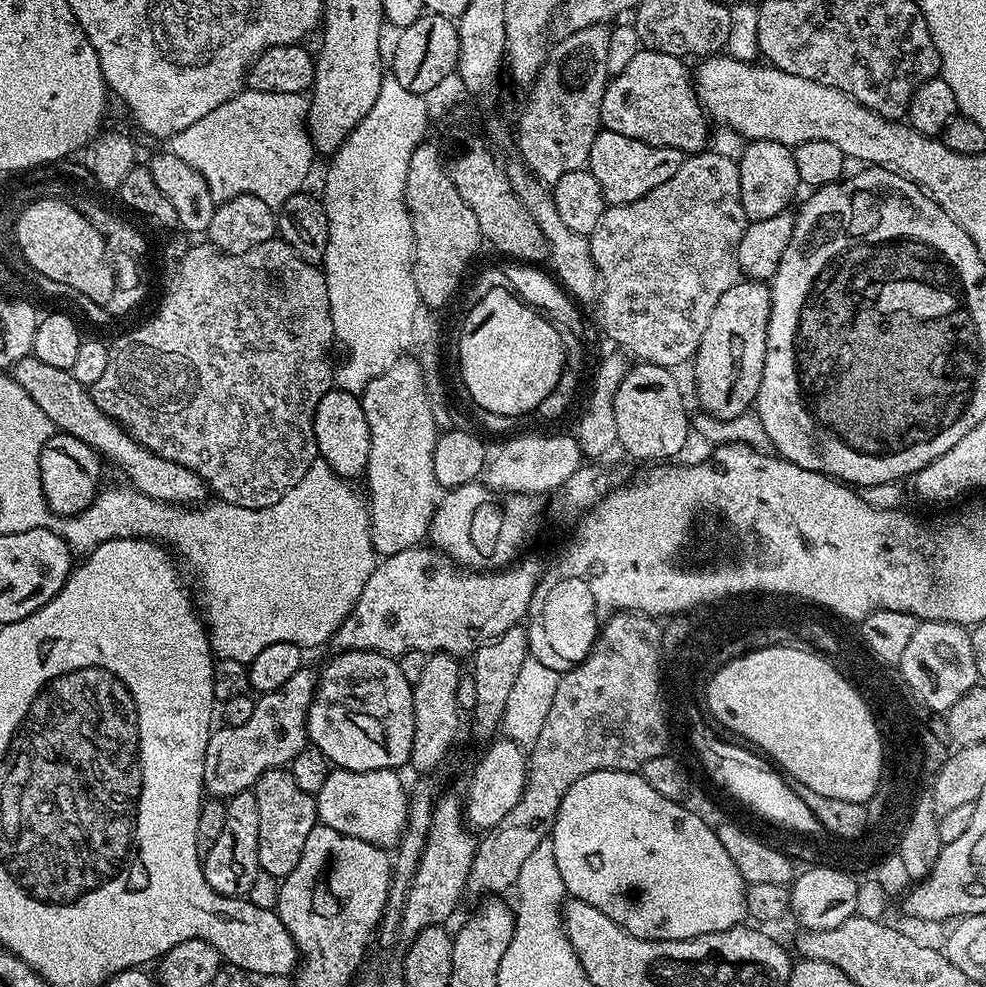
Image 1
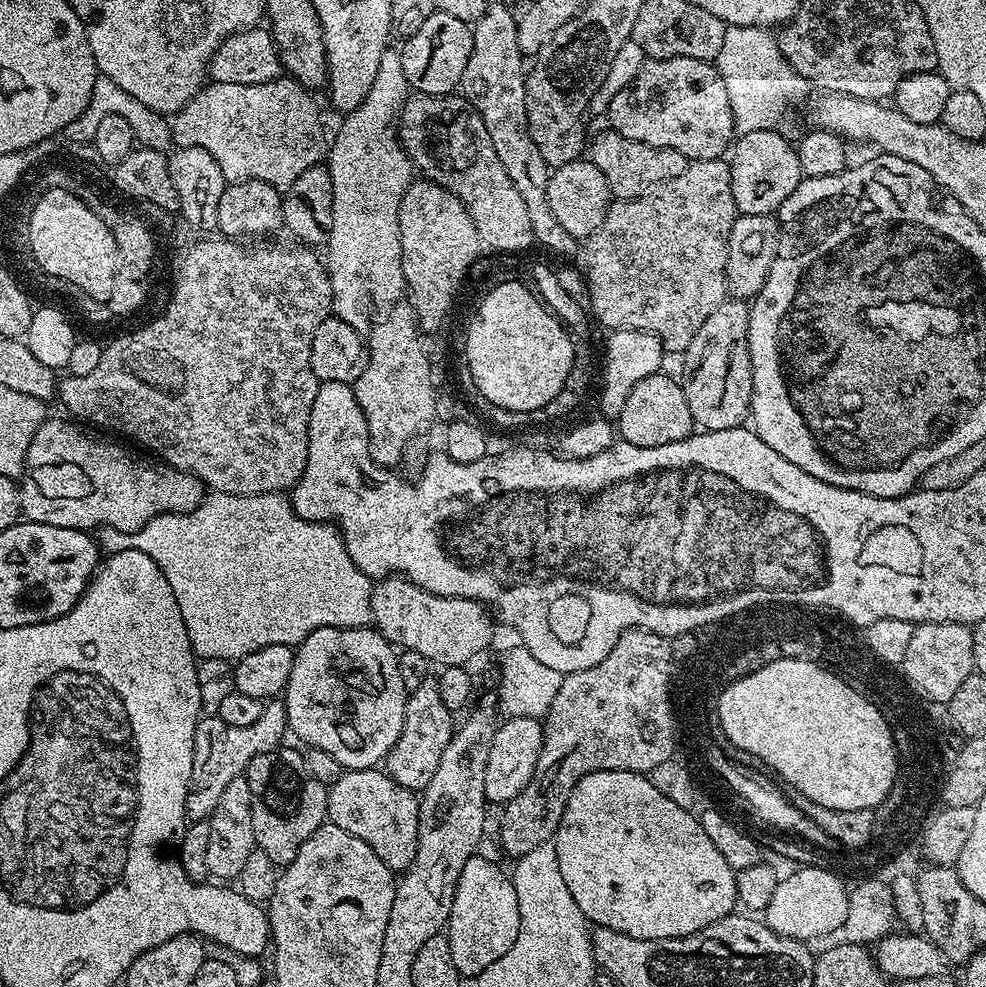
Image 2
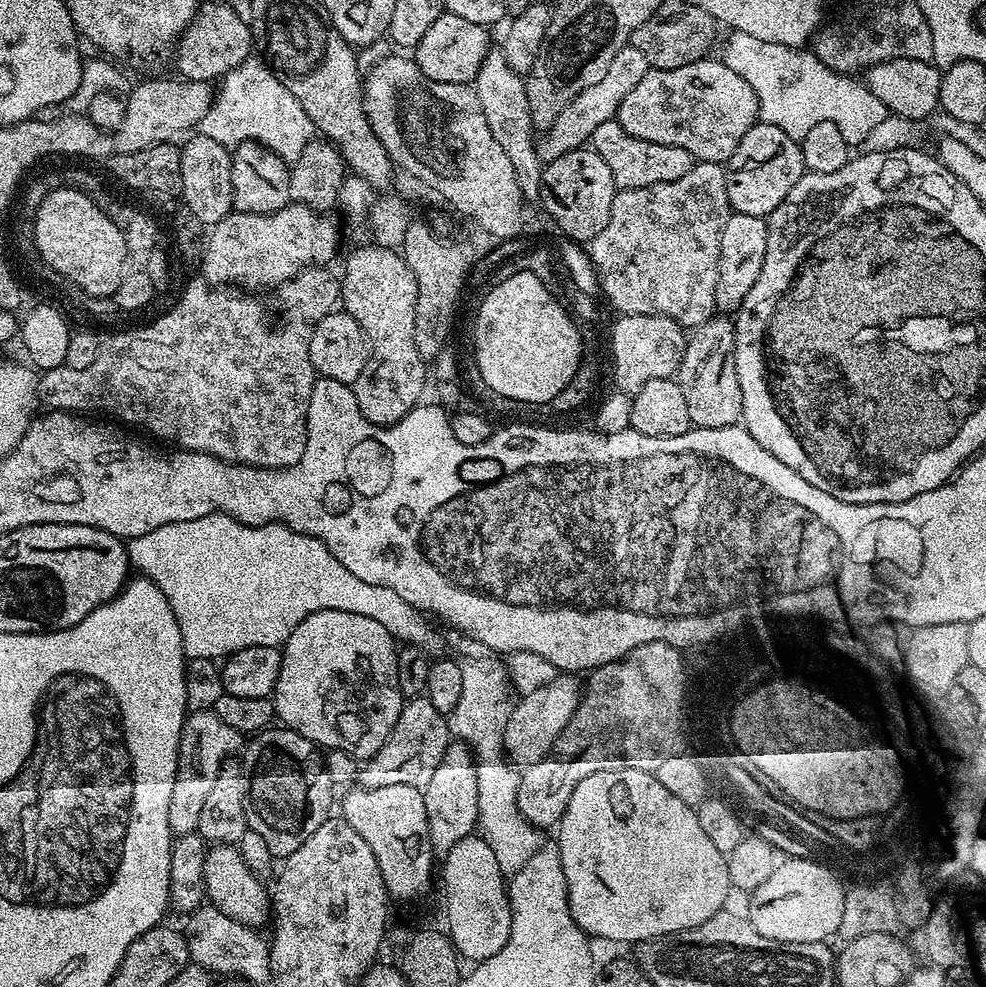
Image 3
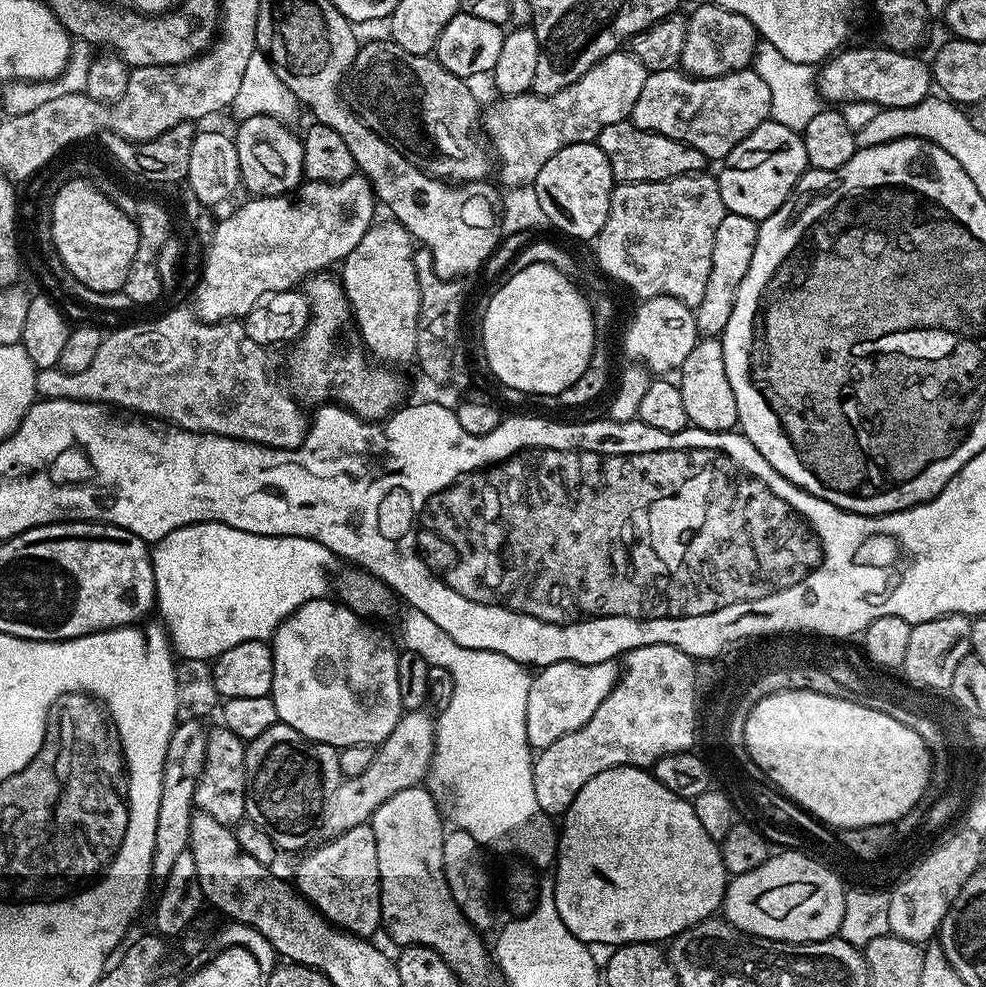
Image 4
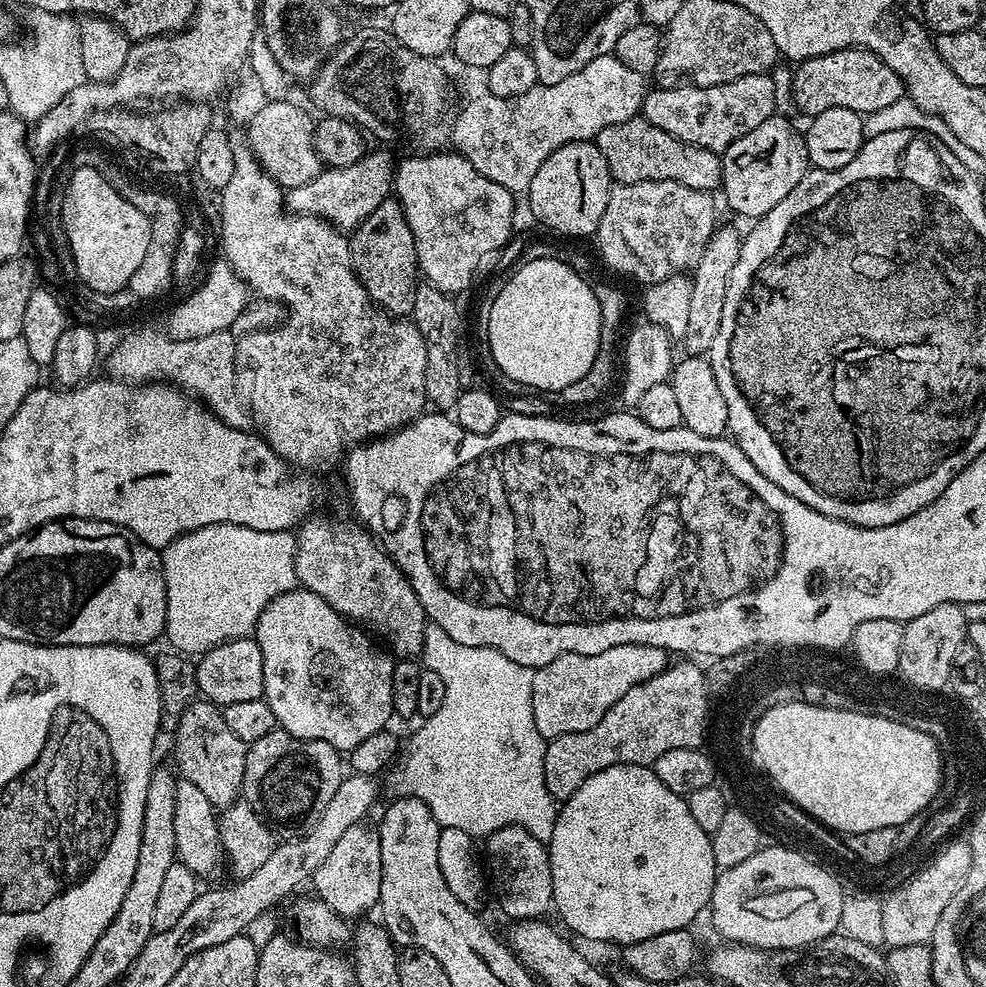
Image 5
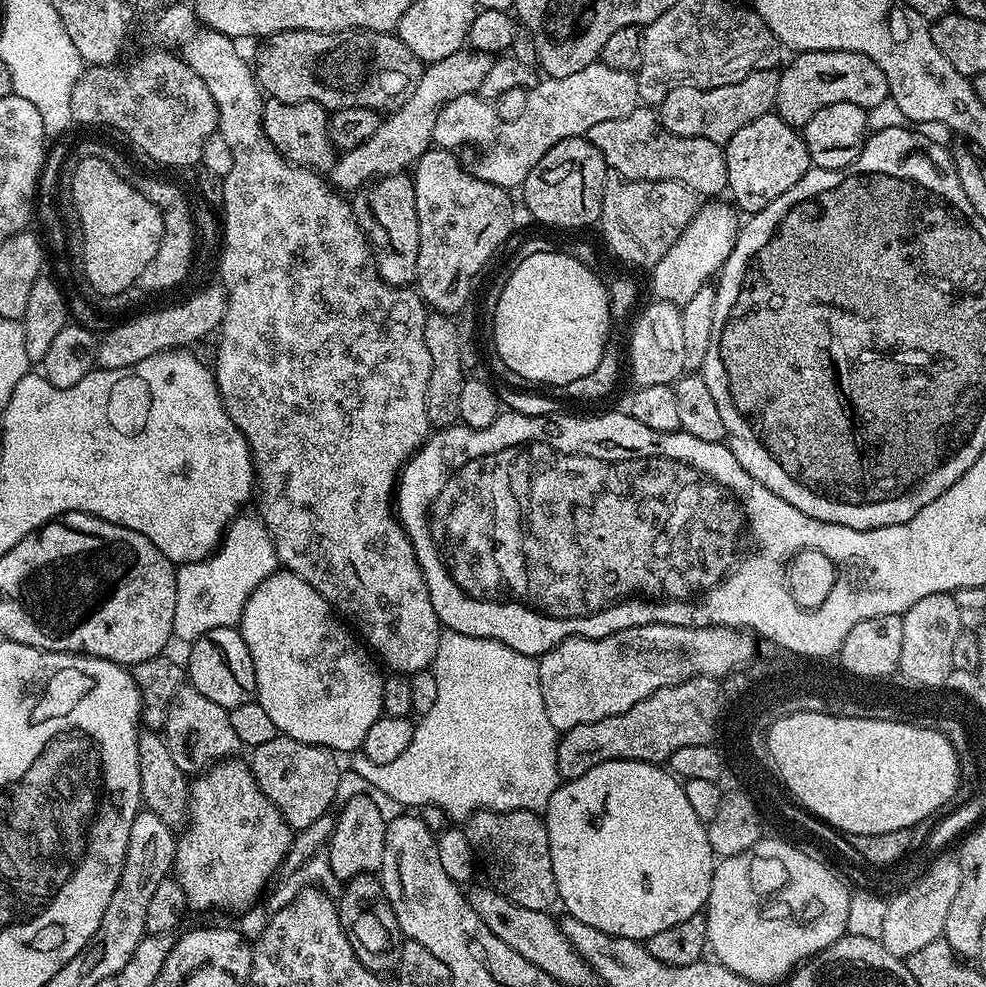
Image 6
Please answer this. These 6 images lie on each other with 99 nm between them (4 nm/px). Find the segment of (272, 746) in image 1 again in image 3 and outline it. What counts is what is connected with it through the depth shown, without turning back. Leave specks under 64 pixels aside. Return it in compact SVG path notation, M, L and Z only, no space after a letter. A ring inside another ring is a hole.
M189 711L185 715L184 729L180 735L178 770L174 778L174 791L170 794L170 830L173 837L196 831L198 818L202 818L202 806L206 806L206 797L210 795L214 782L218 782L218 770L225 760L235 757L241 748L242 734L238 730L230 730L230 726L226 726L215 711Z

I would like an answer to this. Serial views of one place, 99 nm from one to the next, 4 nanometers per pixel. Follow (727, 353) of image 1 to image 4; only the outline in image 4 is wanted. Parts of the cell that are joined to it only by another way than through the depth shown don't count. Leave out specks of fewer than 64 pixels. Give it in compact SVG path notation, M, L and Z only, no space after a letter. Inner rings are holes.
M697 339L694 350L686 354L686 362L678 370L678 383L691 427L707 432L730 432L737 427L738 406L734 402L734 390L730 390L730 380L726 378L719 339Z

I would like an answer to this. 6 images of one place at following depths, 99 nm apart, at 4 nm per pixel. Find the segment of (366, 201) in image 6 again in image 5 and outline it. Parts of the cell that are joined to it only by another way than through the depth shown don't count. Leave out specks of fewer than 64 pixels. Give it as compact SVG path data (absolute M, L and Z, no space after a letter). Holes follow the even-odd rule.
M389 198L381 202L378 210L374 210L374 214L370 214L354 229L350 236L350 243L352 245L352 269L358 274L371 300L389 314L411 313L418 287L418 265L414 250L414 234L410 234L404 207L399 200Z

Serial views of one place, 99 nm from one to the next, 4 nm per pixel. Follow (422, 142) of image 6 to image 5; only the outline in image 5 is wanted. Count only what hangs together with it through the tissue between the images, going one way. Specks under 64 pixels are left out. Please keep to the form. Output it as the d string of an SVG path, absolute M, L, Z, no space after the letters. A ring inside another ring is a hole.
M369 151L354 166L325 167L306 186L287 189L286 207L302 216L321 216L341 230L354 230L386 199L394 188L394 159L388 152Z

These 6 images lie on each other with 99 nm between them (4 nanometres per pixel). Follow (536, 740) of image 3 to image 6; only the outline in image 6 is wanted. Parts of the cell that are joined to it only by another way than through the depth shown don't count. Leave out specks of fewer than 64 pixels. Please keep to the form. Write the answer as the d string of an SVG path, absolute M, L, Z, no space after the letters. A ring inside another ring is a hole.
M687 624L634 626L597 640L572 636L539 657L542 706L546 706L550 726L563 734L574 726L622 714L666 686L695 680L704 672L724 672L744 660L753 643L744 630Z

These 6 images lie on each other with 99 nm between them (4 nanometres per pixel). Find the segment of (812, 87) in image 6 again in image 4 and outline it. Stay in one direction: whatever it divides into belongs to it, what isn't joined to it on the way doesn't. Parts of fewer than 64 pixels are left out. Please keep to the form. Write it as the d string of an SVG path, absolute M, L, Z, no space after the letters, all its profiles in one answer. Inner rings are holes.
M852 48L831 55L824 61L816 77L819 94L825 101L833 100L833 105L870 102L879 109L890 107L910 107L930 96L934 88L931 67L919 60L919 55L896 52L893 48Z

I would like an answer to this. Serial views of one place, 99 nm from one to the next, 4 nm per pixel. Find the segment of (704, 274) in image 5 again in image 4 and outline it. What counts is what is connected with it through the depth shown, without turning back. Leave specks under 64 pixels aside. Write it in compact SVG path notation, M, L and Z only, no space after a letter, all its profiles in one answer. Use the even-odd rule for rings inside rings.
M725 211L722 223L714 234L714 254L710 254L710 278L706 278L706 290L702 293L702 302L694 309L696 330L701 337L719 338L730 322L730 310L734 310L734 298L746 270L750 270L750 258L754 258L754 246L758 238L759 223L742 214Z

